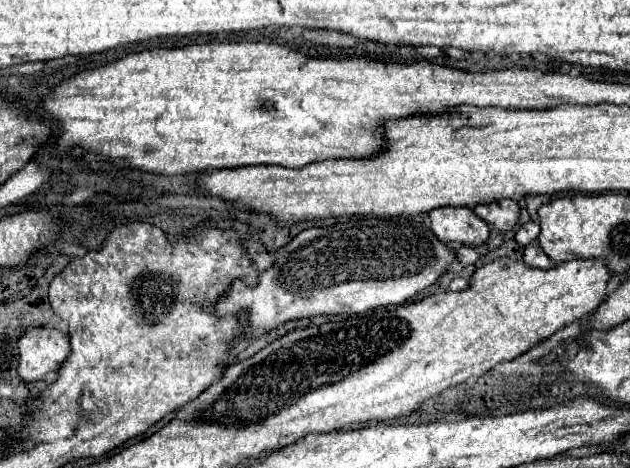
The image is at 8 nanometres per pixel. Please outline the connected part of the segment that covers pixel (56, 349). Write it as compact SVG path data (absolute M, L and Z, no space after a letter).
M38 327L28 329L20 341L20 367L18 375L24 381L40 381L46 373L58 371L58 367L66 361L70 341L68 335L64 335L58 329Z

